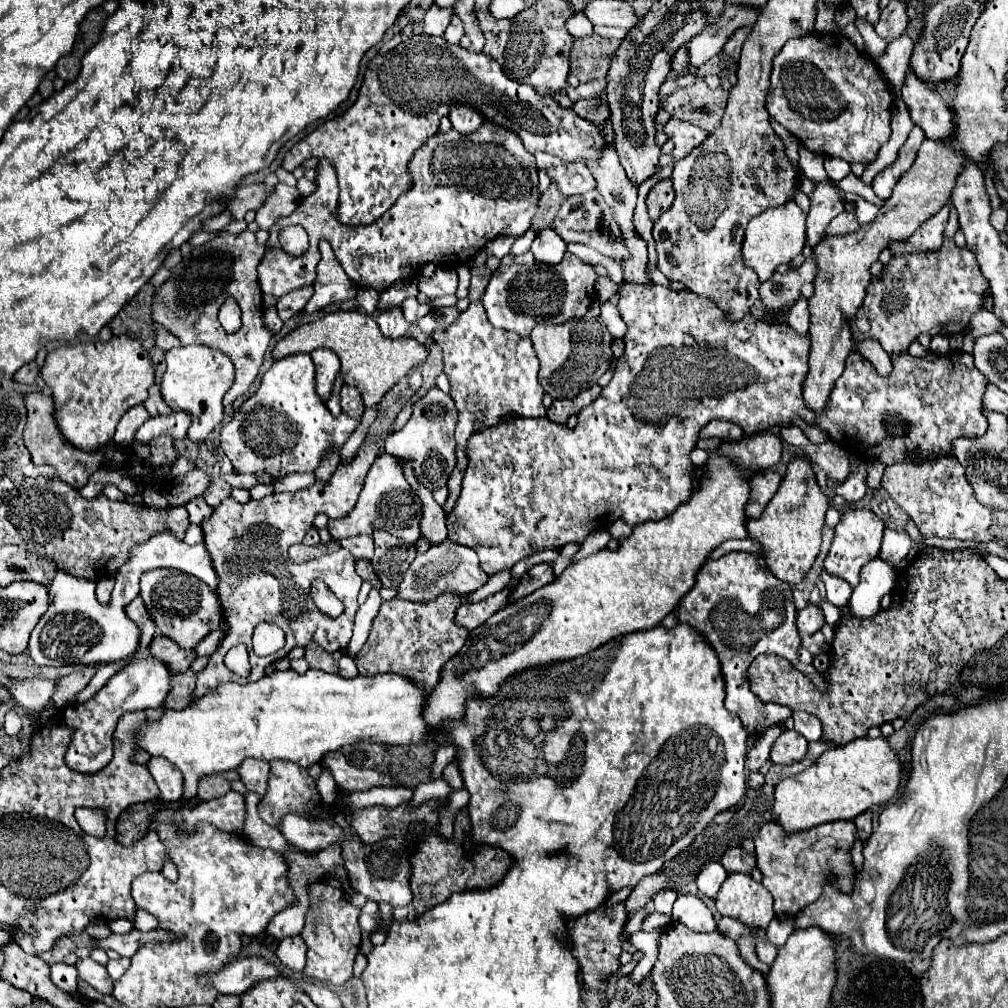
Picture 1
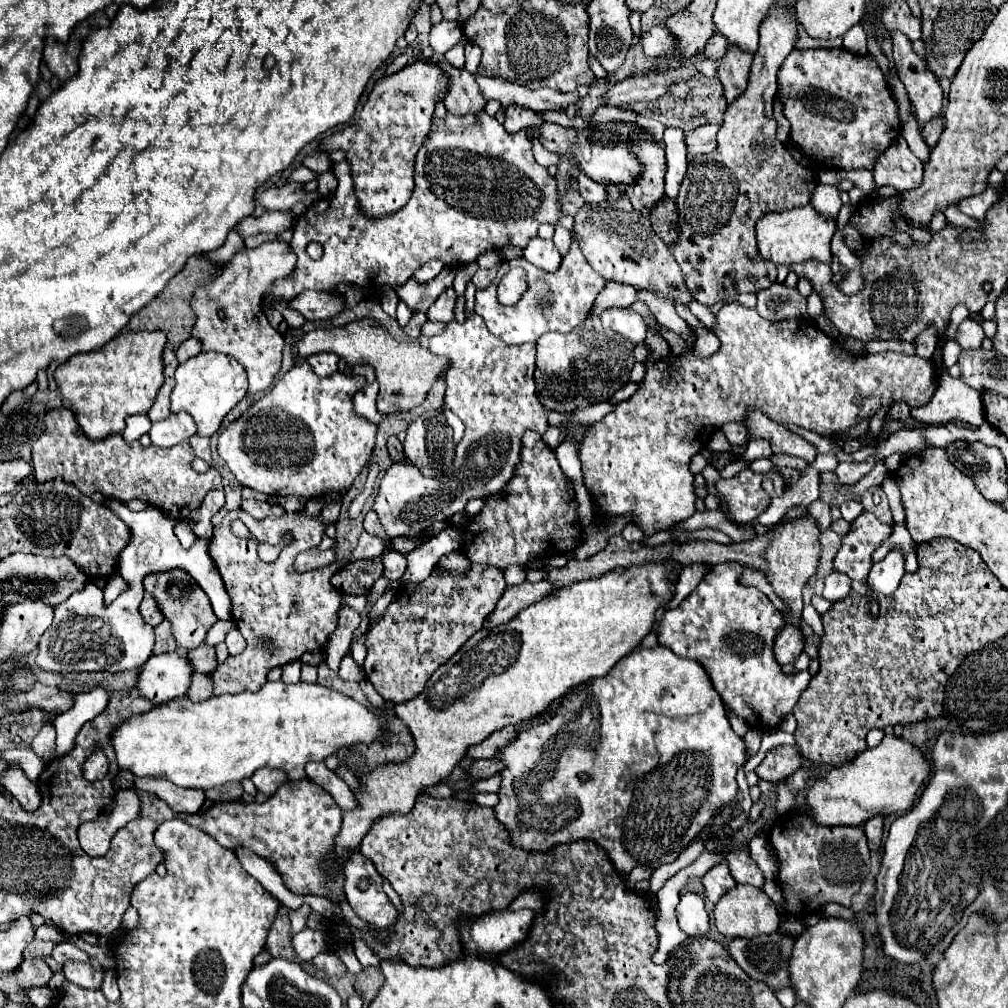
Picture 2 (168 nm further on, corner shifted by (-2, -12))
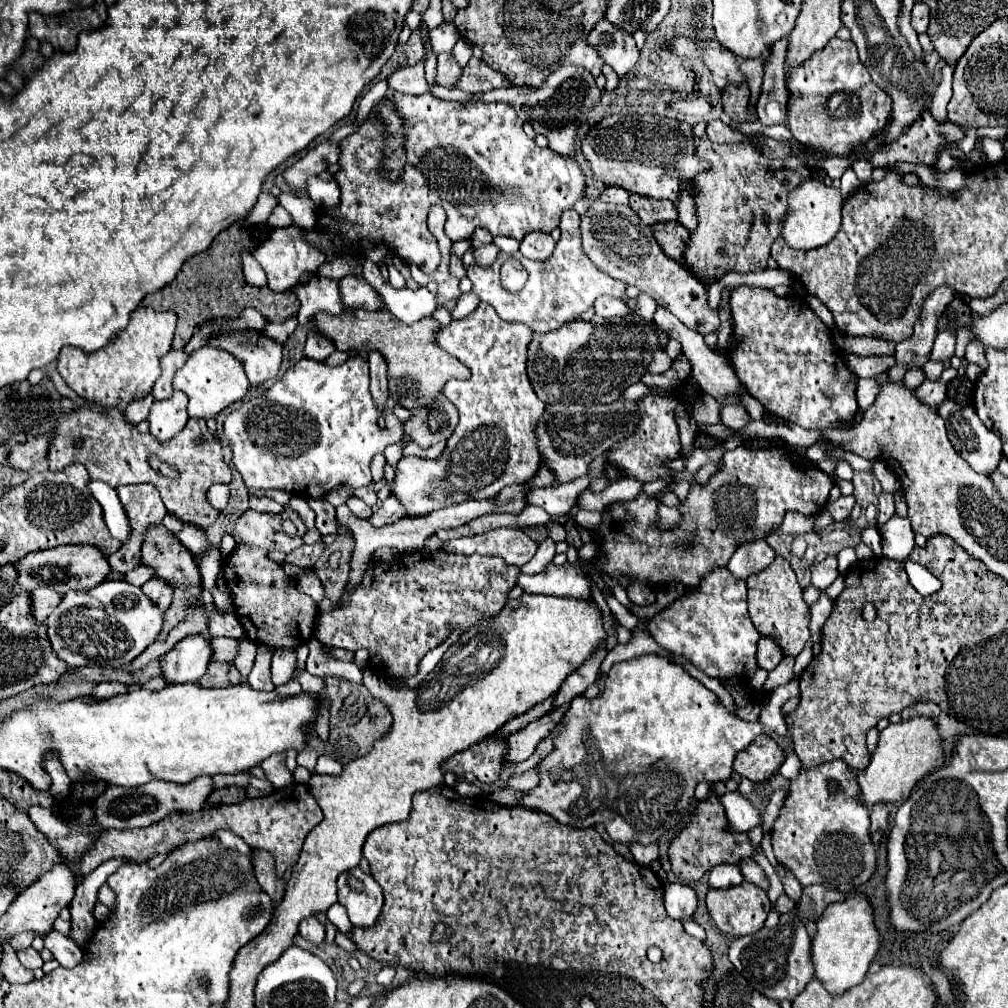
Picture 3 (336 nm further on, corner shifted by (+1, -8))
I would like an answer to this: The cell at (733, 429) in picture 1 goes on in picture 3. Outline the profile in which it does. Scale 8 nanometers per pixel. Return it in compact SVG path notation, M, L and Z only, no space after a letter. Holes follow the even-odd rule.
M729 405L729 409L721 411L721 423L733 431L743 429L749 421L751 421L751 417L745 409L731 409L731 405Z

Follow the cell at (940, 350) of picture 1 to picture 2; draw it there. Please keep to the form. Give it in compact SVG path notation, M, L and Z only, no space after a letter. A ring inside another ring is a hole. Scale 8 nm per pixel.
M942 367L940 385L934 397L926 403L926 407L912 409L912 417L922 425L946 425L952 419L962 419L972 427L980 427L984 423L984 409L980 393L964 381L950 377L946 367Z

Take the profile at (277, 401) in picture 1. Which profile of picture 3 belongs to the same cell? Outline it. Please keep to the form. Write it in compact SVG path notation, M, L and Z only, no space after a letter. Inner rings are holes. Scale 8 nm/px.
M303 357L263 397L229 413L223 435L247 487L283 489L301 499L323 499L339 485L371 483L371 459L403 437L403 423L391 413L395 405L389 397L387 427L379 429L379 411L369 393L369 363L363 357L351 357L339 367Z

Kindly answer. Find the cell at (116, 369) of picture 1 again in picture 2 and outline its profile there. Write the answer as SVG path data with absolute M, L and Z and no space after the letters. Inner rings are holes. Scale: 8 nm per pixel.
M128 329L128 331L120 333L116 339L108 341L100 351L86 353L86 355L74 355L56 369L54 379L58 383L60 397L64 401L68 401L72 405L72 409L76 409L76 421L90 439L104 439L112 433L122 433L126 417L138 415L138 413L148 413L148 409L152 407L152 403L156 399L158 389L162 387L164 345L166 345L164 331L136 331L134 333Z

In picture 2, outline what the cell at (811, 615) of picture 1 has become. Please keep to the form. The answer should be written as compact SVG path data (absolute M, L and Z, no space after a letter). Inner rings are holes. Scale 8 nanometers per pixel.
M784 625L784 629L780 629L780 633L776 635L776 645L772 649L776 661L780 661L780 665L786 665L794 663L794 659L802 653L802 647L802 631L792 625Z

